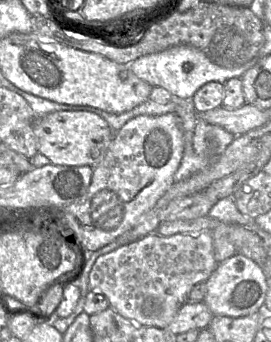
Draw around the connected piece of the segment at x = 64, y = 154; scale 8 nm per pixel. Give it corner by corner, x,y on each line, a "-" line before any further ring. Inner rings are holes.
56,111
35,120
34,133
38,142
38,153
46,156
52,164
63,166
88,165
94,168
104,158
115,132
102,117
95,113
85,111

